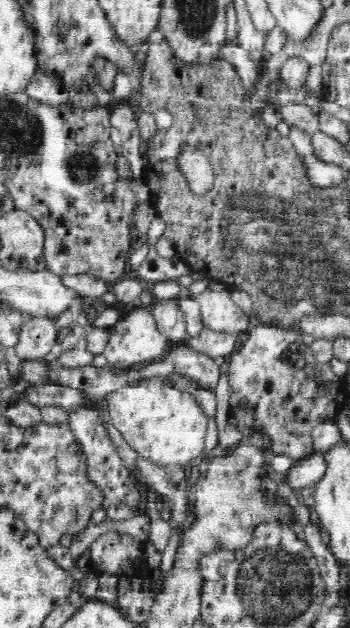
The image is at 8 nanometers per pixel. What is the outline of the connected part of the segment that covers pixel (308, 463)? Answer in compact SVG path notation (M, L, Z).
M314 452L310 456L294 462L284 473L291 490L300 490L300 488L310 487L310 484L318 482L324 476L324 470L326 470L324 454Z

